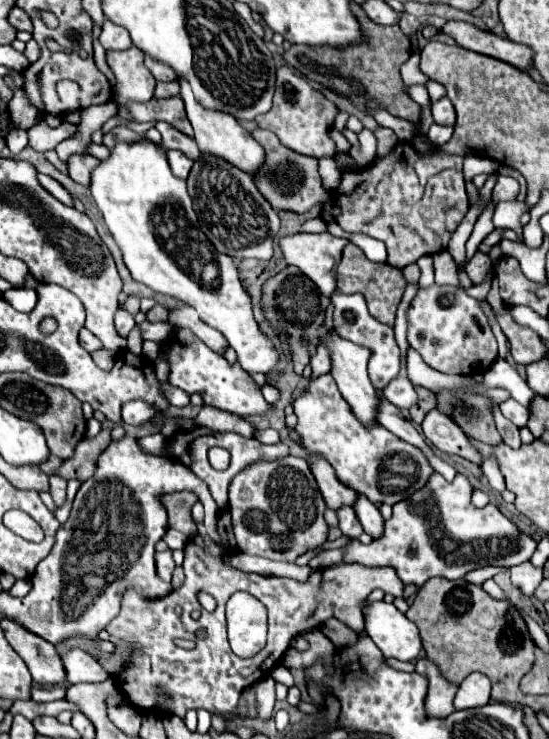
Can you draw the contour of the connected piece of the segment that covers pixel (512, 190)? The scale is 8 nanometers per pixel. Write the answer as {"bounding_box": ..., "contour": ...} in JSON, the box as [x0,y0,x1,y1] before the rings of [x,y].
{"bounding_box":[493,176,519,202],"contour":[[[499,176],[497,184],[495,184],[495,190],[493,190],[493,198],[497,202],[499,200],[515,200],[517,192],[519,192],[519,182],[515,178],[511,178],[511,176]]]}

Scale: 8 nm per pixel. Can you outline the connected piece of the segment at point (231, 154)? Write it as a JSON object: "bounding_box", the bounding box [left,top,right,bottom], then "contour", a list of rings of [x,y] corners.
{"bounding_box":[177,78,265,174],"contour":[[[185,78],[177,80],[181,84],[181,98],[185,102],[185,110],[187,110],[187,118],[195,130],[195,142],[199,146],[201,152],[207,152],[207,154],[215,154],[215,156],[221,156],[225,160],[231,160],[231,164],[237,164],[237,168],[241,168],[243,172],[247,174],[255,174],[257,168],[263,164],[265,160],[265,152],[263,148],[253,140],[253,136],[229,114],[225,112],[219,112],[219,110],[207,110],[203,108],[195,98],[193,98],[193,92],[191,92],[191,86]]]}

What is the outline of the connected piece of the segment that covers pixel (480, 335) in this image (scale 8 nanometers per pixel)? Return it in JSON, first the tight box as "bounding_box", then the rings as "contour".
{"bounding_box":[407,286,497,374],"contour":[[[459,286],[419,288],[407,308],[407,340],[427,366],[443,374],[483,374],[497,360],[497,340],[481,304]]]}

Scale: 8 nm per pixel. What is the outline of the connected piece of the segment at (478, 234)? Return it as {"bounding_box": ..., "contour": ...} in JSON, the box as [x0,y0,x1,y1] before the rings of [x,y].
{"bounding_box":[467,200,497,256],"contour":[[[491,200],[487,204],[487,208],[483,210],[483,214],[479,216],[479,220],[475,224],[475,230],[473,230],[473,234],[471,234],[469,242],[467,242],[467,256],[473,256],[477,252],[477,246],[483,242],[483,238],[495,230],[495,226],[493,226],[493,210],[495,210],[495,204],[497,202]]]}

